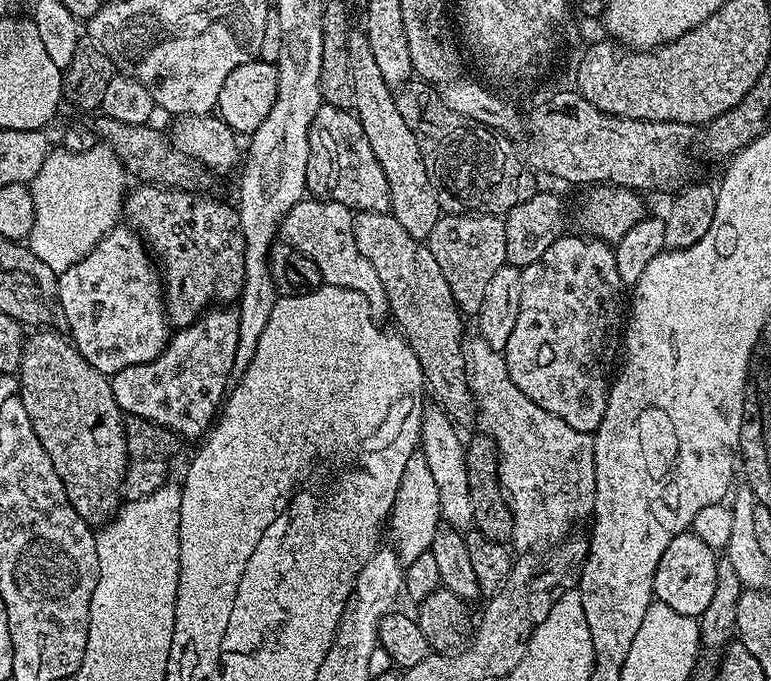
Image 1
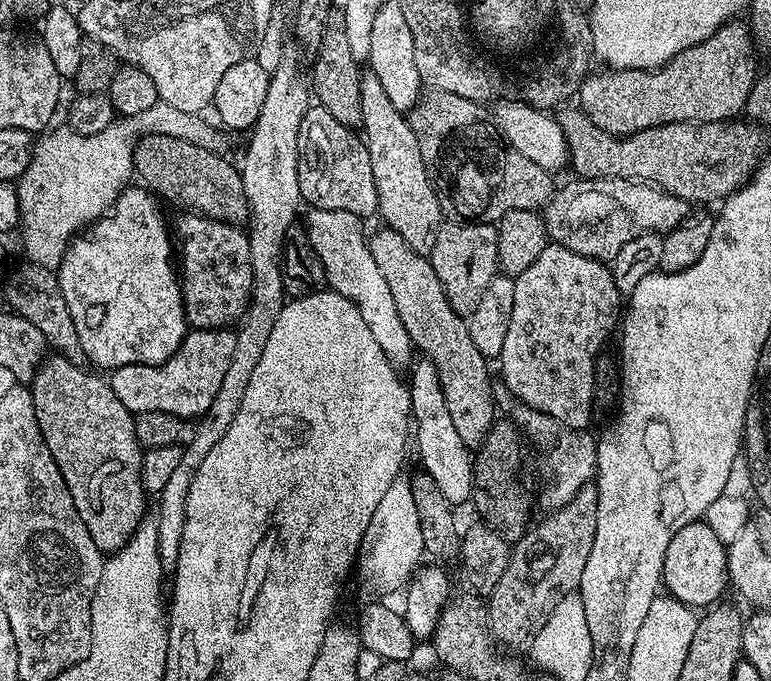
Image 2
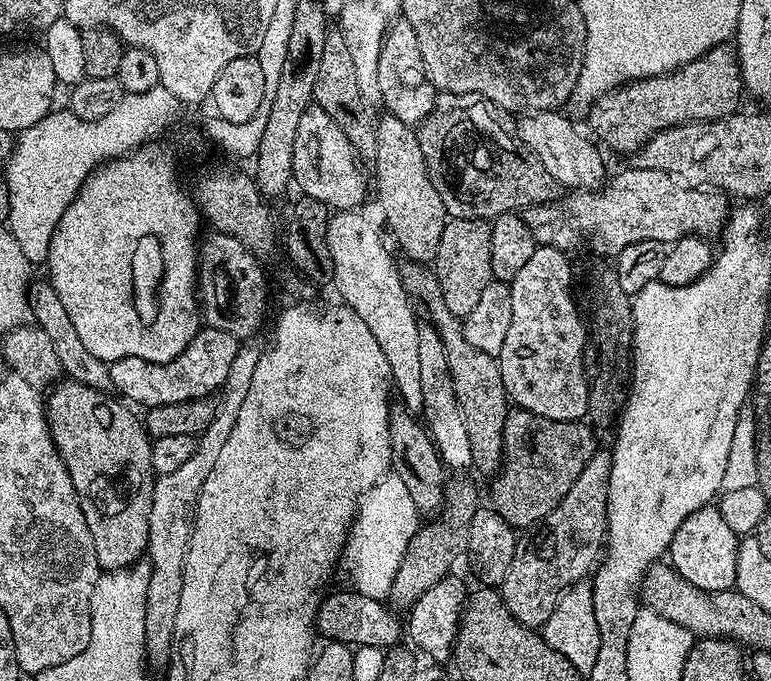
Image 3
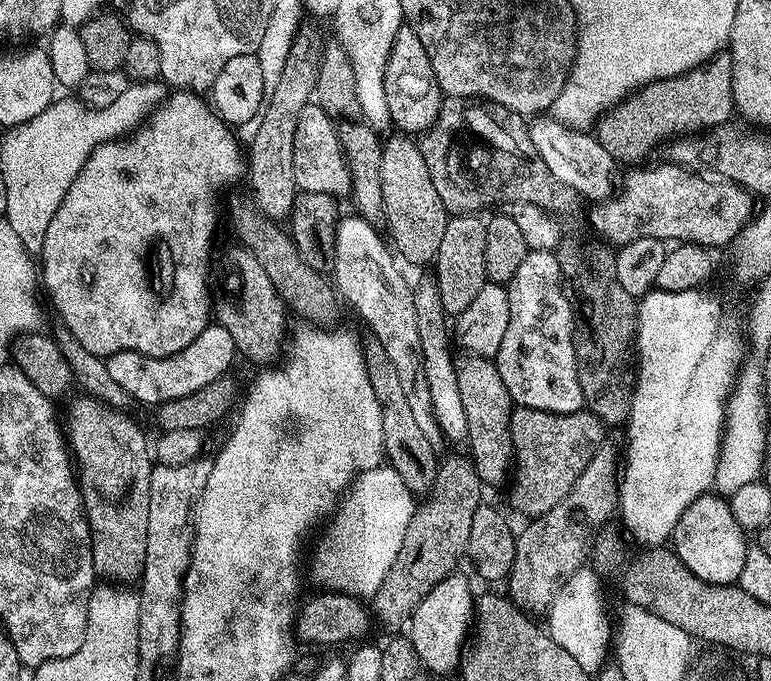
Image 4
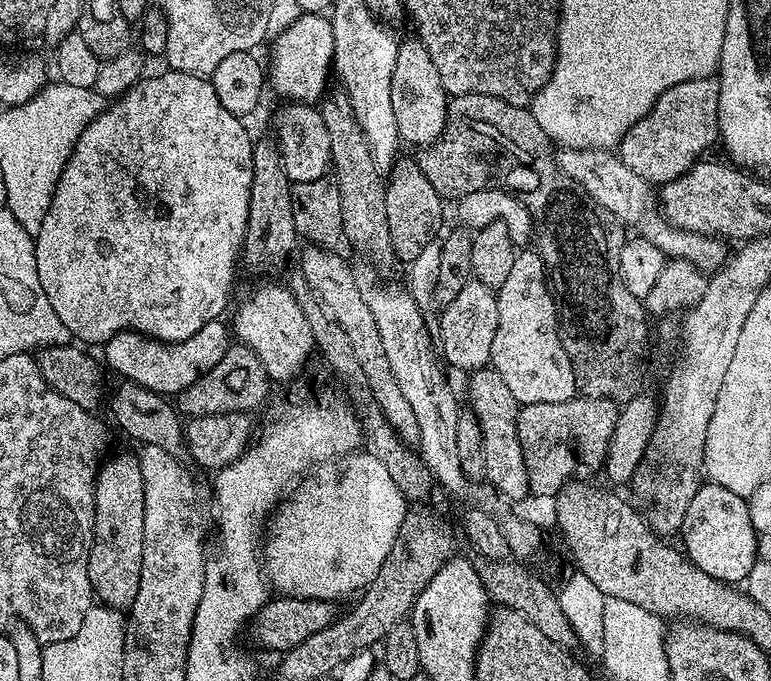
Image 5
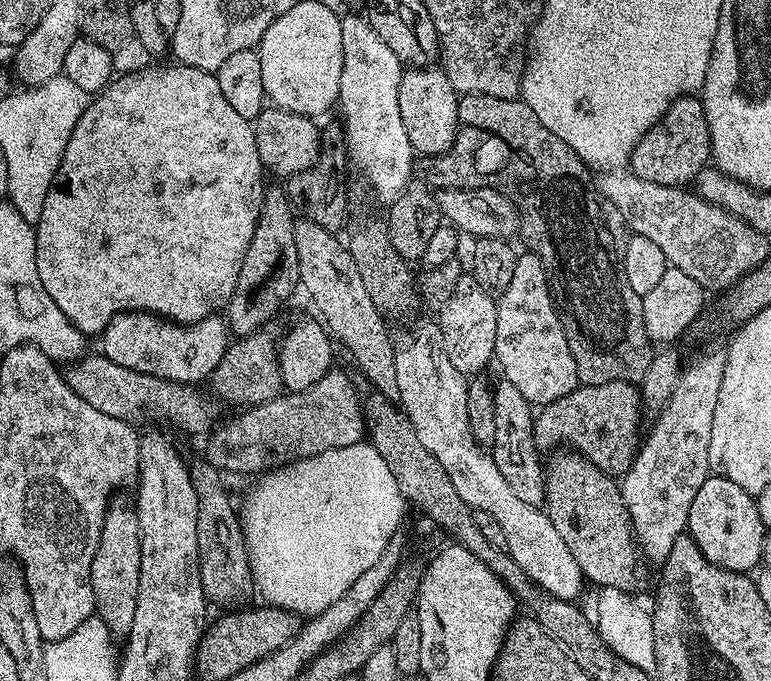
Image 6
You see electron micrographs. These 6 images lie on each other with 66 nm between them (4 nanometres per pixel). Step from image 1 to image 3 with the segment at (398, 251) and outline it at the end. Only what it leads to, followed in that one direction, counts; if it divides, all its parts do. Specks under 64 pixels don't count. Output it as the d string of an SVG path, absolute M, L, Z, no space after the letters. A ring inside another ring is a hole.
M415 262L405 263L404 266L408 275L408 281L404 283L405 290L408 291L409 297L417 301L424 300L425 306L428 307L427 319L439 332L444 343L450 378L453 379L454 394L460 404L461 416L470 440L470 451L473 455L471 467L480 471L485 478L491 477L500 471L504 462L502 430L510 407L508 395L502 386L500 361L490 354L482 354L482 350L474 350L474 346L466 342L461 317L450 314L450 310L446 310L446 302L442 302L442 294L436 277L427 267Z

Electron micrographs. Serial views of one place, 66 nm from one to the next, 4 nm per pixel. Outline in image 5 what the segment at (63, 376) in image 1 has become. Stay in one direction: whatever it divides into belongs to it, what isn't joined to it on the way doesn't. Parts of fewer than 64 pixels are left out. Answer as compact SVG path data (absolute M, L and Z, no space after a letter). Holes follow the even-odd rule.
M120 452L112 461L96 473L96 493L94 494L94 534L92 549L88 555L90 586L95 599L103 607L117 610L131 609L134 598L138 598L138 582L142 582L142 538L144 537L144 487L142 486L142 466L139 455Z

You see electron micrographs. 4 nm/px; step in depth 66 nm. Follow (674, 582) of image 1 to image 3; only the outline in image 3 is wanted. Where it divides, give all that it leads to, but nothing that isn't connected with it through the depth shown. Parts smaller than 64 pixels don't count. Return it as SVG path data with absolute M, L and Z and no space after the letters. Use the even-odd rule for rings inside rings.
M705 506L694 510L690 514L690 518L686 518L686 522L682 522L682 526L678 526L666 556L676 573L686 582L690 582L690 586L698 586L698 590L706 590L707 592L727 592L736 587L737 543L736 532L730 530L730 526L726 526L726 518L722 518L719 507Z

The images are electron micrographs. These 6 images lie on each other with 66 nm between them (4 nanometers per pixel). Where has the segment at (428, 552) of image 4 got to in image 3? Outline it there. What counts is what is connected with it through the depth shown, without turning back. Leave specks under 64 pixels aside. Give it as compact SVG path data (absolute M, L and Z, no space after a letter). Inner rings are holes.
M456 474L445 483L443 511L435 517L433 524L417 527L414 538L408 544L406 554L400 563L398 574L392 583L390 600L393 600L398 607L407 609L416 604L434 582L438 582L443 576L453 571L452 563L456 555L465 551L468 542L468 527L470 518L474 518L478 501L476 501L476 484L467 480L467 475Z

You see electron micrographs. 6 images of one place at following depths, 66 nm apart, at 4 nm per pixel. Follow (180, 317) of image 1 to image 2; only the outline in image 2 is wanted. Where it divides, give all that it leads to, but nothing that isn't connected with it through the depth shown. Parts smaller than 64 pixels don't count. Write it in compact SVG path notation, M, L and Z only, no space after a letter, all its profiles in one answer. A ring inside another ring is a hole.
M186 214L174 224L178 237L178 275L184 299L184 317L193 329L228 328L240 322L252 300L252 268L249 233L243 227L197 214Z

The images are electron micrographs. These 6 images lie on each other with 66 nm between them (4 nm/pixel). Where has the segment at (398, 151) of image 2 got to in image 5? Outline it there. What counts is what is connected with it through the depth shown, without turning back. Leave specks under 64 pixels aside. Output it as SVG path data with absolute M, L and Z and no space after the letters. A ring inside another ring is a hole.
M397 159L390 168L384 193L386 194L386 223L390 226L392 252L397 261L419 261L422 249L437 239L436 231L440 228L440 219L444 216L445 201L435 192L434 187L422 174L417 161Z

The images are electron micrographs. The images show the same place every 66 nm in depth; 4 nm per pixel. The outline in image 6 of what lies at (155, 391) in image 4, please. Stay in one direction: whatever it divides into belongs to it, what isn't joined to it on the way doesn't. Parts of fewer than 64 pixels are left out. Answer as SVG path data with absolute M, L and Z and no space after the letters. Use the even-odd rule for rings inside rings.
M123 312L106 325L102 339L102 354L110 362L118 362L118 366L126 366L126 370L138 370L154 378L196 386L201 383L199 380L207 381L218 362L222 362L230 333L227 323L216 314L193 324L174 324L149 312Z

